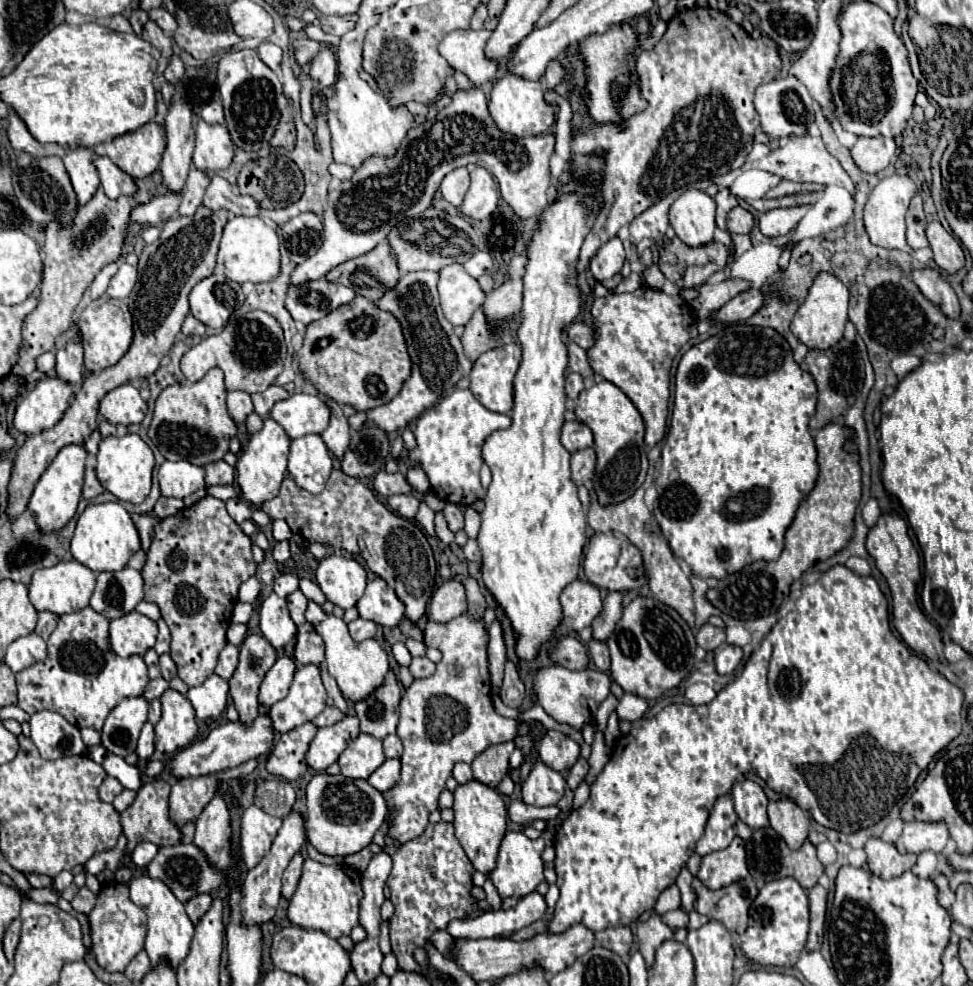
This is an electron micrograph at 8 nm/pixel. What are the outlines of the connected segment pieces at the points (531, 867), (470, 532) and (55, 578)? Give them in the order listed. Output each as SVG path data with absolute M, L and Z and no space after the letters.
M545 830L536 840L529 840L523 832L507 832L501 846L499 846L499 856L497 856L497 868L491 872L491 880L501 896L501 900L505 898L523 898L527 894L531 894L539 882L543 882L543 860L541 860L541 852L543 848L552 846L555 843L555 834Z
M467 505L464 512L464 519L463 530L465 530L469 538L476 539L481 526L480 514L471 505Z
M69 560L69 562L59 562L51 568L39 568L29 584L29 600L31 604L41 612L53 612L53 614L67 614L67 612L77 612L89 606L89 598L93 594L95 588L95 580L97 574L93 570L89 570L87 566L79 564L77 560Z

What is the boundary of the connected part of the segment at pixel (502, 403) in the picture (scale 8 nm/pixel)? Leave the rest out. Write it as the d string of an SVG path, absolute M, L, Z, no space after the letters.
M509 342L509 344L495 346L493 350L481 354L475 360L473 370L469 374L469 378L471 378L469 390L487 410L501 412L501 414L509 414L513 410L513 380L515 380L515 370L519 370L521 358L523 358L523 352L519 350L519 344Z

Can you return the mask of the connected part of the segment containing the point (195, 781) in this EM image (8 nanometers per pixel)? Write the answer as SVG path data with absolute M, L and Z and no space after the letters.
M215 774L177 780L169 796L169 816L181 828L189 820L197 820L207 802L215 796L219 778Z

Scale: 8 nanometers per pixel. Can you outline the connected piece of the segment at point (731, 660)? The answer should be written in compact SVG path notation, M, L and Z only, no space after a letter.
M723 644L719 650L715 650L715 670L719 674L731 674L737 664L741 662L741 648L739 646L731 646L731 644Z

